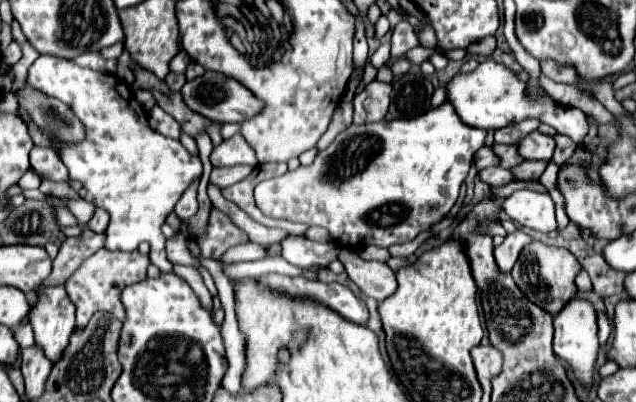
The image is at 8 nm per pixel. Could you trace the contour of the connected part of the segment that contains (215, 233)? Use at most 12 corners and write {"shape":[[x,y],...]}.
{"shape":[[219,209],[211,211],[201,255],[219,259],[247,235]]}

